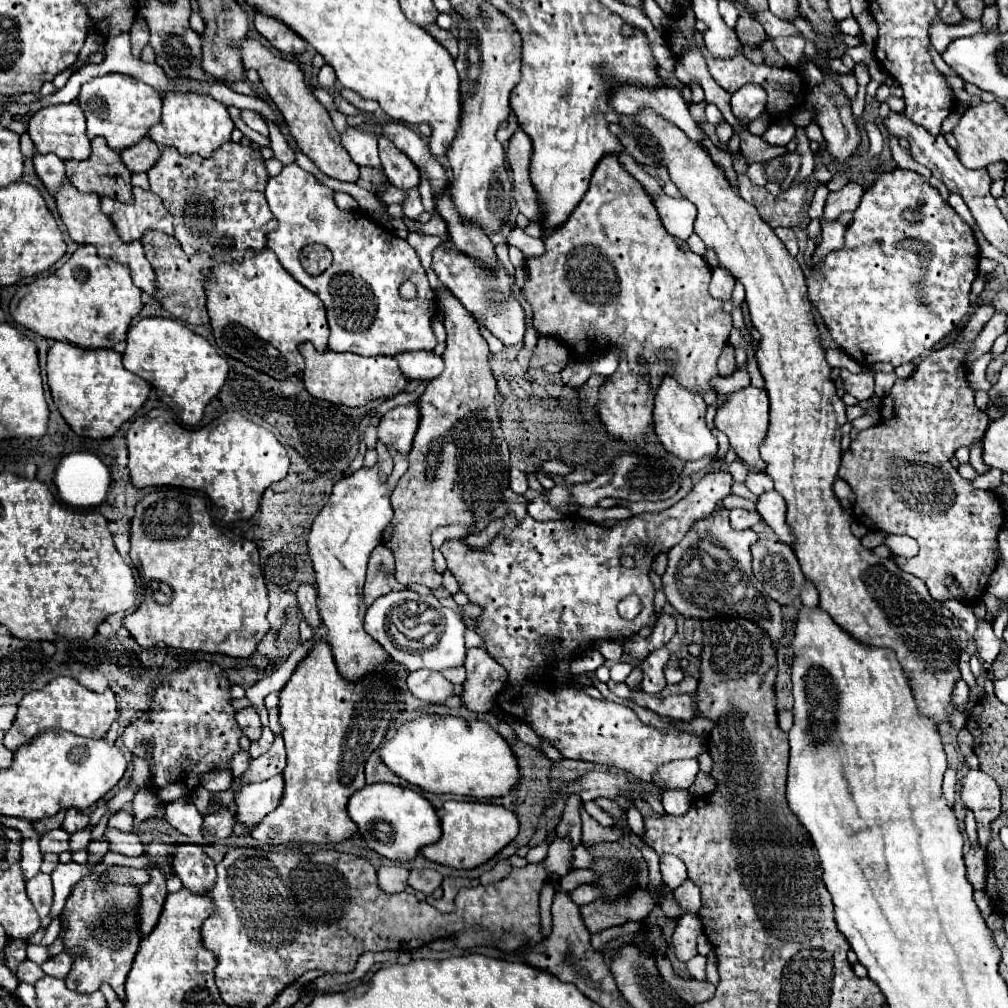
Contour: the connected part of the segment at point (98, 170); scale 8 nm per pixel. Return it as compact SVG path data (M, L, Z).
M103 137L93 139L93 153L85 161L65 161L67 167L67 177L71 185L75 185L77 191L81 193L97 193L99 197L113 197L121 203L133 203L133 193L131 193L131 173L125 169L125 163L121 161L121 155L105 143Z

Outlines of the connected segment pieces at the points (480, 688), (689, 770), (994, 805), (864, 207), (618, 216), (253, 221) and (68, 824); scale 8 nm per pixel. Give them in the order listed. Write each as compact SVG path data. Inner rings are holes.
M481 647L469 649L465 659L467 679L463 683L463 705L473 713L489 713L495 695L507 681L505 669L493 661Z
M681 759L661 765L653 773L653 785L659 789L687 789L699 773L697 759Z
M979 769L969 771L961 779L961 801L967 809L973 811L979 831L979 843L983 849L987 849L989 841L989 825L993 819L1001 813L1001 801L999 801L999 787L987 773L981 773Z
M895 169L895 171L889 171L889 173L883 173L879 175L871 187L865 189L863 197L861 197L861 203L855 211L855 217L853 217L853 223L847 227L845 231L845 247L839 249L839 251L833 251L825 257L821 269L813 269L811 275L807 277L807 287L809 287L809 299L811 303L815 305L819 317L823 319L829 335L833 337L833 341L851 357L855 359L859 365L863 367L869 367L877 361L887 361L891 363L893 367L895 365L901 365L901 363L909 363L925 353L931 351L931 347L943 339L947 333L951 333L955 329L955 325L967 315L971 303L969 303L969 291L971 291L971 283L973 279L977 277L977 269L979 269L979 245L973 237L973 231L971 227L955 213L955 209L941 197L941 193L929 185L929 181L915 173L915 171L907 171L907 169Z
M607 155L603 157L597 167L595 167L595 173L591 177L591 185L589 185L589 191L585 193L585 197L581 199L581 203L577 205L577 209L571 213L571 217L567 219L567 223L563 223L559 229L543 235L543 243L545 243L545 253L541 257L535 257L535 259L527 259L527 279L525 279L525 287L523 287L523 295L525 299L529 301L529 305L533 307L533 327L541 333L541 335L549 335L549 337L555 337L559 341L563 341L575 357L581 357L583 353L597 353L601 351L603 347L617 347L619 353L621 353L621 361L619 361L619 369L603 383L601 387L601 393L599 393L599 401L597 401L597 409L599 409L599 415L601 415L601 421L603 425L607 427L607 431L621 439L621 441L633 441L633 439L643 439L645 433L649 431L651 423L653 423L653 399L655 399L655 391L659 387L659 379L669 373L673 375L685 389L689 391L695 391L699 395L705 395L705 391L711 391L711 385L709 385L709 379L713 379L717 375L717 359L723 351L723 347L727 345L727 339L729 339L729 331L733 327L731 323L731 315L729 313L723 313L721 311L721 301L709 297L709 279L711 279L711 267L707 265L707 261L699 255L695 255L693 251L681 251L679 245L675 243L675 239L665 233L659 217L657 217L657 211L651 203L651 197L645 193L645 189L641 187L641 183L627 173L627 169L621 165L619 157L617 155ZM663 347L669 347L669 349L675 349L679 359L673 361L673 367L667 363L667 361L661 361L657 359L657 351L663 349Z
M225 143L211 159L181 155L177 149L163 149L157 165L147 173L151 191L161 197L173 215L175 239L185 253L203 251L215 263L243 261L247 249L263 251L267 233L277 229L277 219L265 199L269 173L265 159L253 147Z
M69 809L67 811L67 817L65 817L65 823L63 823L63 829L67 833L75 833L75 831L81 831L89 825L89 815L79 811L79 809Z

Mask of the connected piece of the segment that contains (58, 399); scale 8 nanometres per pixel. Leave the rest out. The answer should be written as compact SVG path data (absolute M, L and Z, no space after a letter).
M59 343L47 355L47 383L53 401L69 427L91 439L109 439L147 401L151 385L129 373L121 365L121 355L113 349L81 349L73 343Z

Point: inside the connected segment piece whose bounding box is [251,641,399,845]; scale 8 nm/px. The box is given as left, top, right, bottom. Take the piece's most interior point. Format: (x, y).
(330, 727)

